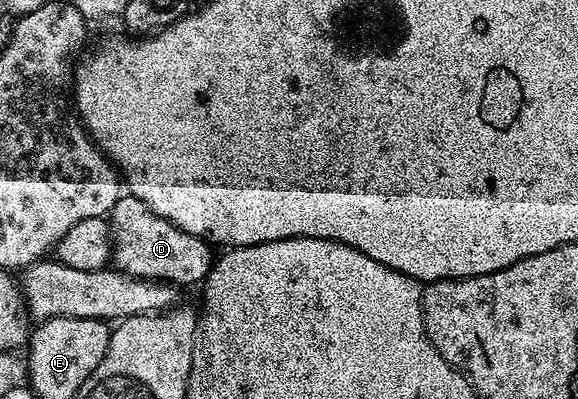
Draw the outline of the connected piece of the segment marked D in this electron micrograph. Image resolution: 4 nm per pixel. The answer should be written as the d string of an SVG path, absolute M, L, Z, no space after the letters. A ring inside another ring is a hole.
M129 192L116 200L108 221L112 231L113 269L132 278L143 278L146 282L169 282L175 288L197 287L205 283L216 254L202 238L176 228L176 224L162 216L156 216L148 204Z

